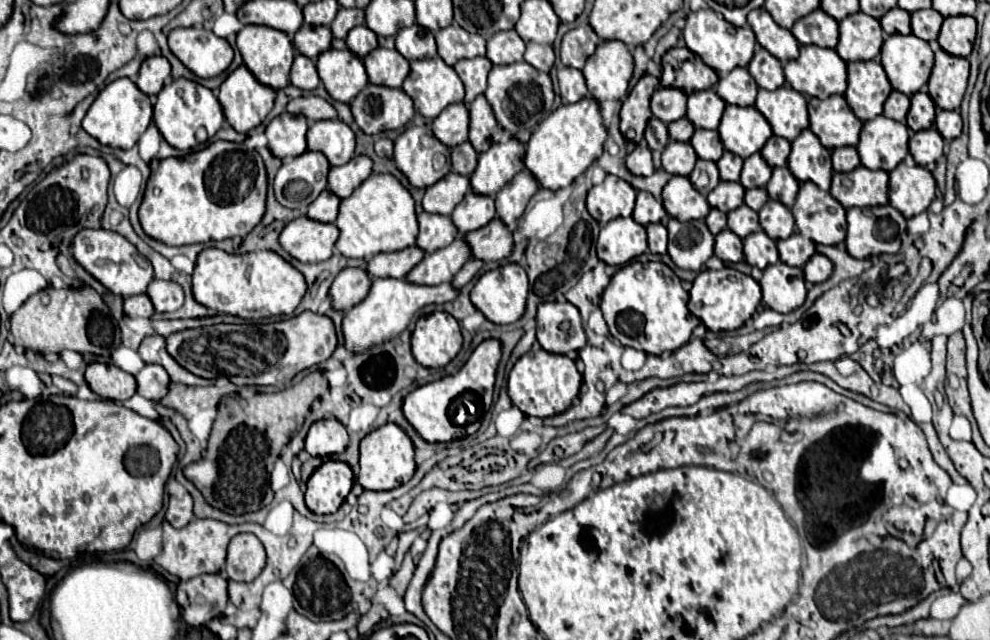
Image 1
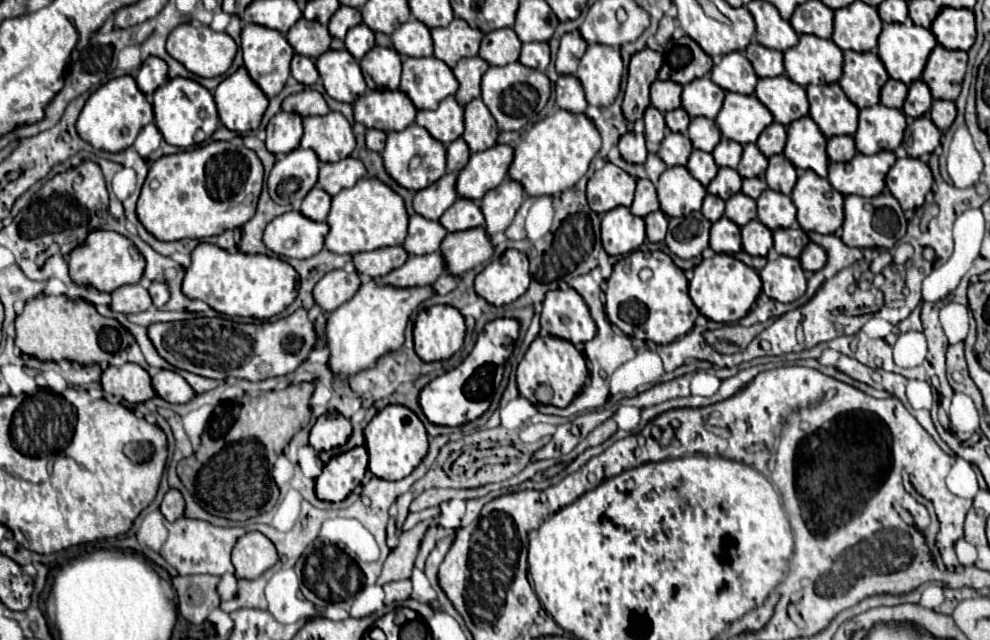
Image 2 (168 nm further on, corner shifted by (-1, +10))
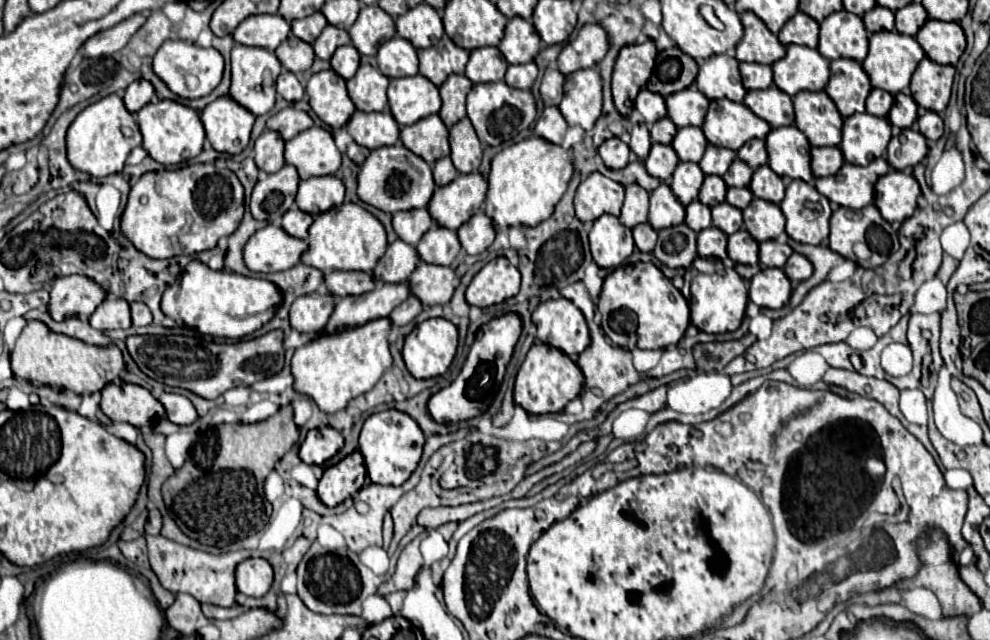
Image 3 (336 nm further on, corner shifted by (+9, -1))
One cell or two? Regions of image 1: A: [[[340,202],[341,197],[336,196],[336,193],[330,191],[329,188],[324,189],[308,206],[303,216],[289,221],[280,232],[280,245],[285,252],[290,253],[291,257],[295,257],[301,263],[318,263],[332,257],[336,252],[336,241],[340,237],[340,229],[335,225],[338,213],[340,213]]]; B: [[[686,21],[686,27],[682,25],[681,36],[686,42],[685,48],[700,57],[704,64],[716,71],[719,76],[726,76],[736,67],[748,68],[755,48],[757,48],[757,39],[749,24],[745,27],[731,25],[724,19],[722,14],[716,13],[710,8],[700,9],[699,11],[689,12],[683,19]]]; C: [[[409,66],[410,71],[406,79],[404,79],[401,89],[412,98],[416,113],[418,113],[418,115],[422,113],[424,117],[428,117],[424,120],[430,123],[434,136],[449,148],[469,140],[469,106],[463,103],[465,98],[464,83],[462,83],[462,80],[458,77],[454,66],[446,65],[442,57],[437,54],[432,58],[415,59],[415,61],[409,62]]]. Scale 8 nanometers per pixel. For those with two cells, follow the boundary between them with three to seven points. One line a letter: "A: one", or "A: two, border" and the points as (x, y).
A: two, border (306, 213), (314, 220), (334, 223)
B: one
C: two, border (462, 103), (452, 102), (448, 104), (429, 122)

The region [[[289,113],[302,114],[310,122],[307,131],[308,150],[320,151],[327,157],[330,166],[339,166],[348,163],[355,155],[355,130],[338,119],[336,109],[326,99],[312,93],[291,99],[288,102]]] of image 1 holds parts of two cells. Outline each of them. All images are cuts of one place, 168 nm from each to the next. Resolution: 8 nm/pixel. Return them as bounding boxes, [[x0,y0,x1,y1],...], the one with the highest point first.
[[287,93,338,123],[307,118,355,166]]

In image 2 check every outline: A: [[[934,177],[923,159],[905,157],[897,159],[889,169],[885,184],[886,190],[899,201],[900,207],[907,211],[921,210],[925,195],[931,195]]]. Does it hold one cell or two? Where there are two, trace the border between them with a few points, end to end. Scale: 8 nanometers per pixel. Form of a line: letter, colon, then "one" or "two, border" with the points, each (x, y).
A: one

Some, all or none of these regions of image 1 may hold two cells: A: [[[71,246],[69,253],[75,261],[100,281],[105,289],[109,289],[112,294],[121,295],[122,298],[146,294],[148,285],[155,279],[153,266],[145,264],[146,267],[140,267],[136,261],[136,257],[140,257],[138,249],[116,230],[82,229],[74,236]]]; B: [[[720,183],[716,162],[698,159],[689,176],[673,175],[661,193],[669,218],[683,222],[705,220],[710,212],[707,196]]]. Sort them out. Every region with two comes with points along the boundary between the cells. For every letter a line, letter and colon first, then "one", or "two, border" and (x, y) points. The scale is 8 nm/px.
A: one
B: two, border (689, 176), (690, 182), (706, 196)

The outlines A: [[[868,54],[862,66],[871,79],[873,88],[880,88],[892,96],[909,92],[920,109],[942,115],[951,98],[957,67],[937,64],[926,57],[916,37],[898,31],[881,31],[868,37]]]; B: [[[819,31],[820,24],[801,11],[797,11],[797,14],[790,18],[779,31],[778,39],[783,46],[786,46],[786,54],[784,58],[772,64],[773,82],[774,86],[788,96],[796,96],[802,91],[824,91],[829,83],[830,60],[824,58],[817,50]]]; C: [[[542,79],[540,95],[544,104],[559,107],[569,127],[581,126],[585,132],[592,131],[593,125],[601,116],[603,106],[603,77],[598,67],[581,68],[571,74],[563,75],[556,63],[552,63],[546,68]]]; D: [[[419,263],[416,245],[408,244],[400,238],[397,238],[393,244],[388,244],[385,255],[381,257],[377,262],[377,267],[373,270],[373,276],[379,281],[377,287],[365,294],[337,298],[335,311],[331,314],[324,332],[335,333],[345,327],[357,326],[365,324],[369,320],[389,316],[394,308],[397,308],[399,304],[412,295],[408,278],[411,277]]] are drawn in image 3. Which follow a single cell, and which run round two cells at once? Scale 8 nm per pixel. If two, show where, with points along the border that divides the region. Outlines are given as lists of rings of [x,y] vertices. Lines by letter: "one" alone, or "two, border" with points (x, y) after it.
A: two, border (926, 57), (914, 69), (909, 83), (909, 91)
B: two, border (786, 47), (790, 43), (797, 43), (816, 49)
C: two, border (566, 75), (563, 82), (563, 95), (558, 106)
D: two, border (407, 281), (393, 282), (379, 282)

